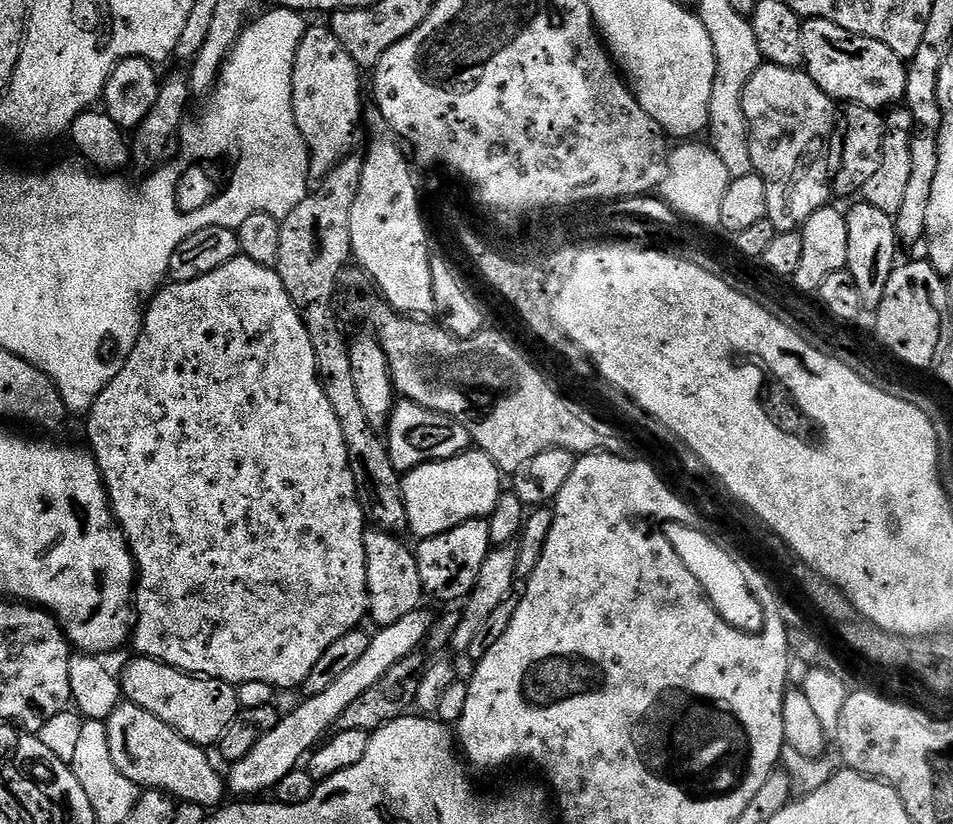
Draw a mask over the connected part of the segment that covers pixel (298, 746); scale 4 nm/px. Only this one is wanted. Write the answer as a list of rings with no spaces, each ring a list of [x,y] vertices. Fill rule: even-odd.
[[[424,611],[411,612],[406,614],[406,618],[398,618],[398,622],[383,625],[377,631],[380,633],[372,636],[366,654],[358,658],[358,663],[351,670],[343,672],[327,690],[322,690],[322,694],[301,699],[301,704],[293,712],[285,711],[278,726],[274,726],[274,730],[270,730],[270,734],[266,734],[266,738],[262,738],[262,742],[258,742],[258,746],[246,754],[246,758],[231,765],[232,773],[226,776],[227,787],[240,795],[237,797],[252,798],[255,792],[275,789],[276,784],[286,778],[286,774],[297,771],[305,757],[335,729],[338,718],[347,710],[350,702],[362,698],[370,686],[386,678],[386,670],[390,670],[390,666],[398,666],[402,658],[413,655],[419,649],[416,647],[419,644],[421,647],[427,641],[434,616]]]

